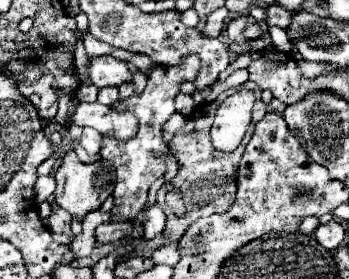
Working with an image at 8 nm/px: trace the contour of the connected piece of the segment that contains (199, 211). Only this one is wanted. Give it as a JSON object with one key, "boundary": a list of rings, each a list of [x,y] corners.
{"boundary":[[[226,94],[220,96],[220,98],[214,100],[214,102],[208,102],[208,104],[204,104],[204,106],[198,106],[194,114],[204,114],[204,116],[200,116],[200,118],[196,120],[194,130],[192,130],[192,132],[176,132],[174,138],[170,140],[170,144],[168,144],[168,148],[170,148],[172,152],[176,152],[176,156],[178,156],[178,174],[174,176],[172,182],[164,184],[164,186],[158,190],[156,202],[164,208],[164,194],[166,194],[170,188],[178,188],[178,190],[182,190],[182,194],[184,194],[186,214],[178,218],[178,216],[174,216],[172,212],[168,212],[168,208],[164,208],[164,212],[166,212],[166,228],[164,228],[164,232],[162,232],[162,238],[164,238],[166,244],[168,244],[170,240],[178,240],[180,234],[184,234],[184,230],[192,224],[192,220],[196,220],[196,218],[200,218],[200,216],[210,216],[210,214],[216,214],[216,212],[224,212],[228,206],[232,206],[232,202],[234,202],[234,198],[236,198],[236,180],[234,180],[234,178],[236,178],[236,166],[238,166],[238,162],[240,162],[240,158],[242,158],[244,146],[246,146],[248,140],[250,140],[252,124],[250,124],[250,130],[248,130],[248,134],[244,136],[242,144],[238,146],[238,150],[234,150],[234,152],[220,152],[220,150],[216,150],[216,148],[210,144],[208,128],[210,128],[210,124],[212,124],[212,116],[216,114],[216,108],[220,106],[220,102],[222,102],[224,98],[226,98]]]}

